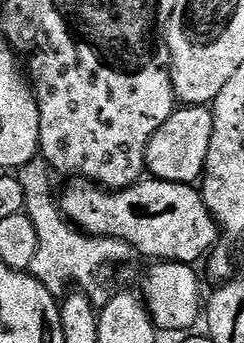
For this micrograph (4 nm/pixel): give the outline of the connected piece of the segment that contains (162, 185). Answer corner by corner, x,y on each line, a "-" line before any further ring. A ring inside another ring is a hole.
81,177
70,181
66,192
61,192
60,206
63,214
79,231
104,238
120,238
131,244
138,255
151,255
154,261
173,261
183,265
197,264
197,259
209,252
220,238
218,224
214,222
206,203
197,190
188,189
185,183
170,183
167,180
143,177
131,187
121,191
103,189
97,183

